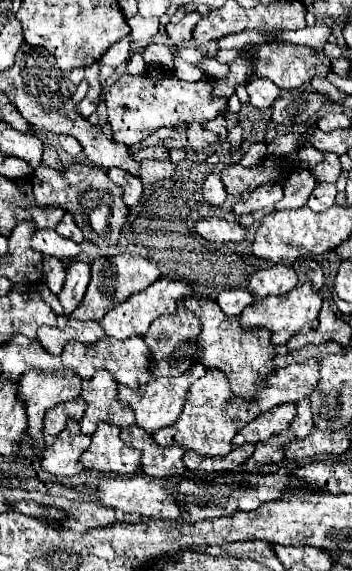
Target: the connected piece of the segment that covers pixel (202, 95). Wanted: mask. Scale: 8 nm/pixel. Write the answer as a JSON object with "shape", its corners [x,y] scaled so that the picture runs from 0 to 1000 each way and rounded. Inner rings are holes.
{"shape":[[[463,123],[457,144],[435,147],[418,130],[366,133],[349,130],[298,165],[298,186],[310,217],[321,228],[321,245],[355,256],[395,252],[423,235],[435,235],[457,221],[497,221],[503,214],[594,214],[645,193],[639,172],[605,172],[599,147],[565,140],[554,147],[531,147],[509,140],[491,126]]]}

